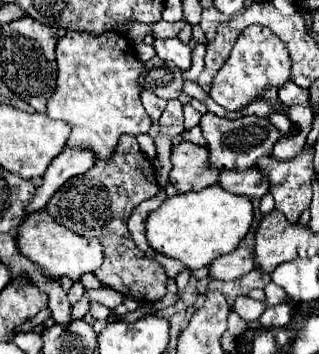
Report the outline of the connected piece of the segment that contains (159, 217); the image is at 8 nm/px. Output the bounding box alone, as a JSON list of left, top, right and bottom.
[147,186,253,268]

